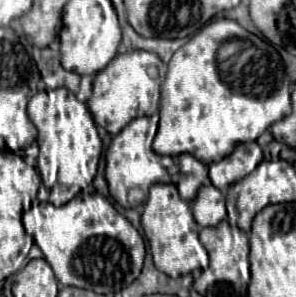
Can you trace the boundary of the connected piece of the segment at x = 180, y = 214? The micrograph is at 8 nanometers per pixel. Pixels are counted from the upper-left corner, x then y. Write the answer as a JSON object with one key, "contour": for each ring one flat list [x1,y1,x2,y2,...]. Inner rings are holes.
{"contour":[[174,184,150,186,150,196,142,212,142,228,144,228,144,236,150,242,150,252,154,256,156,268,168,274,170,278,178,278,182,274,190,274,196,268,208,266,208,252,198,240,200,228,192,216,188,202,184,202,178,196,178,190]]}

